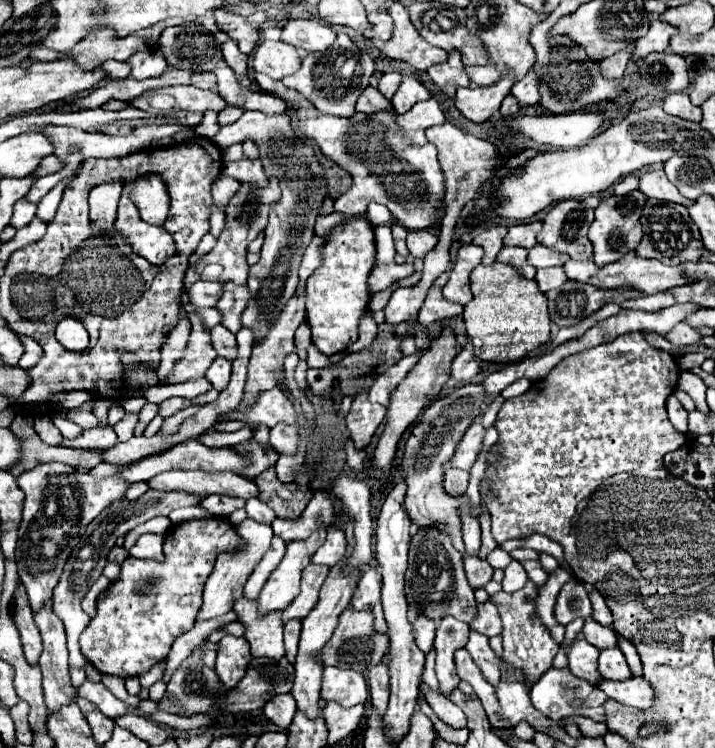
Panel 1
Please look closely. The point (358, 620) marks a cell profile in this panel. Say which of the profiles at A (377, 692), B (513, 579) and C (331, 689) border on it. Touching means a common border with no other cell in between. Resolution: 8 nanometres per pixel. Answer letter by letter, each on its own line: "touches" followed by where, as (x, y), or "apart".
A: touches (373, 666)
B: apart
C: touches (345, 668)

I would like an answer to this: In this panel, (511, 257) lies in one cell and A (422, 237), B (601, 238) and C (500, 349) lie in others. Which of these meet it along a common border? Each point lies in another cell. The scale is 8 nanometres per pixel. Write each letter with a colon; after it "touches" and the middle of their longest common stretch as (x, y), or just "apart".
A: apart
B: apart
C: touches (515, 269)

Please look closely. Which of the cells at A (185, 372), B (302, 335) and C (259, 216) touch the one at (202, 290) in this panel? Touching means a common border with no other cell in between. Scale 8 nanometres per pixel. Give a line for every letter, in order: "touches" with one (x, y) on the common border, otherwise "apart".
A: touches (194, 304)
B: apart
C: touches (211, 281)

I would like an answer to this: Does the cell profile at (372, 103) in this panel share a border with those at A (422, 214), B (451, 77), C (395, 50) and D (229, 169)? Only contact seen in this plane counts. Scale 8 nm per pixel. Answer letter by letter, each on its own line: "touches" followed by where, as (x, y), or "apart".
A: touches (374, 113)
B: apart
C: apart
D: apart

